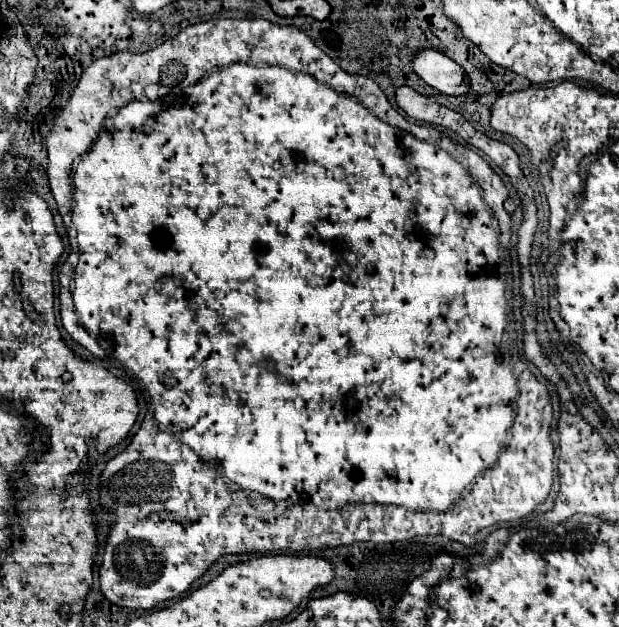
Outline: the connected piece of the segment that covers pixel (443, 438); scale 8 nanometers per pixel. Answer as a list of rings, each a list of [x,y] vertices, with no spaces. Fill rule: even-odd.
[[[211,19],[211,21],[205,21],[205,23],[197,23],[197,25],[189,25],[189,27],[187,27],[187,29],[183,29],[183,31],[181,31],[181,33],[179,33],[179,35],[177,35],[177,37],[173,37],[173,39],[169,39],[169,41],[165,41],[165,43],[163,43],[163,45],[159,45],[159,47],[155,47],[155,49],[151,49],[151,51],[147,51],[147,53],[129,53],[129,51],[121,51],[121,53],[113,53],[113,55],[109,55],[109,57],[103,57],[103,59],[97,59],[97,61],[93,61],[93,63],[91,63],[91,65],[89,65],[89,67],[87,67],[87,69],[85,69],[85,71],[83,71],[83,77],[81,77],[81,81],[79,81],[79,85],[77,85],[77,87],[75,87],[75,91],[73,91],[73,93],[71,93],[71,99],[69,99],[69,103],[67,103],[67,107],[65,107],[65,109],[63,109],[63,111],[61,111],[61,115],[59,115],[59,117],[57,117],[57,119],[55,119],[55,125],[53,125],[53,129],[51,129],[51,133],[49,133],[49,137],[47,137],[47,151],[49,151],[49,169],[47,169],[47,175],[49,175],[49,185],[51,185],[51,191],[53,191],[53,195],[55,195],[55,201],[57,201],[57,207],[59,207],[59,213],[61,213],[61,217],[65,217],[65,215],[67,215],[67,213],[69,213],[69,211],[71,211],[71,217],[73,217],[73,225],[75,225],[75,229],[77,229],[77,239],[75,239],[75,237],[73,237],[73,235],[69,235],[69,239],[71,239],[71,249],[73,249],[73,251],[71,251],[71,253],[69,253],[69,259],[67,259],[67,261],[65,261],[65,263],[63,263],[63,267],[61,267],[61,275],[59,275],[59,281],[61,281],[61,291],[59,291],[59,301],[61,301],[61,323],[63,323],[63,327],[65,327],[65,331],[67,331],[67,333],[69,333],[69,335],[71,335],[71,339],[73,339],[73,341],[75,341],[75,343],[77,343],[77,345],[81,345],[81,347],[83,347],[83,349],[87,349],[87,351],[89,351],[89,353],[91,353],[91,355],[95,355],[95,357],[99,357],[99,355],[105,355],[105,353],[103,353],[103,349],[101,349],[101,347],[99,347],[99,343],[97,343],[97,341],[95,341],[95,339],[93,339],[93,337],[97,337],[97,339],[101,339],[101,341],[107,341],[107,343],[111,343],[111,353],[113,353],[113,357],[115,357],[115,359],[117,359],[117,361],[119,361],[119,363],[123,363],[123,365],[125,365],[125,367],[127,367],[127,369],[129,369],[129,371],[133,371],[133,373],[135,373],[135,375],[137,375],[137,377],[139,377],[139,379],[141,379],[141,381],[143,381],[143,385],[145,385],[145,389],[147,389],[147,391],[149,391],[149,395],[151,395],[151,401],[153,401],[153,405],[155,405],[155,417],[153,417],[153,413],[147,413],[147,415],[145,415],[145,419],[143,419],[143,423],[141,423],[141,427],[139,427],[139,431],[137,431],[137,433],[135,433],[135,435],[133,435],[133,439],[131,439],[131,445],[129,445],[129,447],[127,447],[127,449],[123,449],[123,451],[121,451],[121,453],[117,453],[117,455],[115,455],[115,457],[113,457],[113,459],[111,459],[111,461],[107,461],[107,463],[105,463],[105,469],[103,469],[103,473],[101,473],[101,475],[99,475],[99,497],[101,497],[101,499],[103,499],[103,497],[115,497],[115,505],[113,505],[113,507],[111,507],[111,509],[109,509],[109,511],[107,511],[107,513],[109,513],[109,515],[111,515],[111,517],[113,517],[113,519],[115,519],[115,521],[113,521],[113,525],[111,525],[111,529],[109,529],[109,531],[107,531],[107,537],[105,537],[105,553],[103,553],[103,563],[101,563],[101,565],[99,565],[99,585],[101,585],[101,593],[103,593],[103,595],[105,595],[105,599],[109,599],[109,601],[111,601],[111,603],[115,603],[115,605],[119,605],[119,607],[131,607],[131,609],[153,609],[153,607],[155,607],[155,605],[157,605],[157,603],[161,603],[161,601],[167,601],[167,599],[171,599],[171,597],[175,597],[175,595],[179,595],[179,593],[183,593],[183,591],[187,591],[187,589],[189,589],[189,585],[191,585],[191,583],[193,583],[193,581],[195,581],[195,579],[197,579],[197,577],[201,577],[201,575],[203,575],[203,573],[205,573],[205,571],[207,571],[207,567],[209,567],[209,565],[211,565],[211,563],[213,563],[213,561],[215,561],[215,559],[219,559],[219,557],[221,557],[221,555],[229,555],[229,553],[301,553],[301,551],[315,551],[315,549],[323,549],[323,547],[337,547],[337,545],[349,545],[349,543],[353,543],[353,541],[373,541],[373,543],[393,543],[393,541],[405,541],[405,539],[411,539],[411,537],[417,537],[417,535],[445,535],[445,537],[449,537],[449,539],[453,539],[453,541],[459,541],[459,543],[463,543],[463,545],[469,545],[469,547],[471,547],[471,545],[475,545],[475,535],[477,535],[477,533],[479,533],[479,531],[481,531],[481,529],[487,529],[487,527],[491,527],[491,525],[495,525],[495,523],[503,523],[503,521],[515,521],[515,519],[521,519],[521,517],[525,517],[525,515],[531,515],[531,513],[533,513],[533,511],[535,511],[535,509],[537,509],[537,507],[539,507],[539,505],[543,505],[543,503],[545,503],[545,499],[547,499],[547,497],[549,497],[549,491],[551,491],[551,483],[553,483],[553,455],[555,455],[555,447],[553,447],[553,441],[551,441],[551,419],[553,419],[553,405],[551,405],[551,395],[549,395],[549,389],[547,389],[547,387],[545,387],[545,383],[541,383],[541,381],[537,381],[537,377],[535,377],[535,375],[533,375],[533,373],[531,373],[531,371],[529,371],[529,369],[527,369],[527,365],[525,365],[525,363],[521,363],[521,365],[515,365],[515,375],[517,375],[517,377],[515,377],[515,375],[513,375],[513,361],[511,361],[511,351],[509,351],[509,315],[511,315],[511,311],[509,311],[509,305],[507,305],[507,299],[505,299],[505,291],[507,291],[507,265],[505,265],[505,263],[503,263],[503,259],[501,259],[501,243],[499,243],[499,223],[501,223],[501,237],[503,237],[503,239],[511,239],[511,225],[513,225],[513,221],[511,221],[511,215],[507,215],[507,211],[505,211],[505,209],[503,209],[503,201],[505,201],[505,199],[507,199],[507,197],[509,197],[509,189],[507,189],[507,185],[505,185],[505,183],[503,183],[503,179],[501,179],[501,177],[499,177],[499,175],[497,175],[497,173],[495,173],[495,171],[493,171],[493,169],[491,169],[491,165],[489,165],[489,163],[487,163],[487,161],[485,161],[485,159],[481,159],[481,157],[479,157],[479,155],[478,155],[478,154],[476,154],[476,153],[475,153],[475,152],[474,152],[474,151],[472,151],[472,150],[471,150],[471,149],[469,149],[469,148],[468,148],[468,147],[466,147],[466,146],[463,146],[463,145],[460,145],[460,144],[457,144],[457,143],[458,143],[458,142],[456,142],[456,141],[454,141],[454,140],[452,140],[452,139],[451,139],[451,138],[449,138],[449,137],[448,137],[448,136],[446,136],[446,135],[444,135],[444,134],[442,134],[442,133],[440,133],[440,132],[439,132],[439,131],[437,131],[437,129],[435,129],[435,127],[427,127],[427,125],[413,125],[413,123],[409,123],[409,121],[407,121],[407,119],[405,119],[405,117],[403,117],[403,115],[399,115],[399,113],[397,113],[397,111],[395,111],[395,109],[393,109],[393,107],[391,107],[391,103],[389,103],[389,101],[387,101],[387,97],[385,97],[385,93],[383,93],[383,91],[381,91],[381,87],[379,87],[379,85],[377,85],[377,83],[375,83],[375,81],[373,81],[373,79],[369,79],[369,77],[363,77],[363,75],[353,75],[353,73],[345,73],[345,71],[343,71],[343,69],[341,69],[341,67],[339,67],[339,65],[337,65],[337,63],[335,63],[335,61],[333,61],[333,59],[331,59],[331,57],[327,57],[327,55],[325,55],[325,53],[323,53],[323,51],[321,51],[321,49],[319,49],[319,47],[317,47],[317,45],[315,45],[315,43],[313,43],[313,41],[311,41],[311,39],[309,39],[309,37],[307,37],[307,35],[305,35],[305,33],[301,33],[301,31],[299,31],[299,29],[295,29],[295,27],[281,27],[281,25],[273,25],[273,23],[269,23],[269,21],[265,21],[265,19]],[[211,69],[213,69],[213,71],[215,71],[215,69],[219,69],[219,71],[215,71],[215,73],[213,73],[213,75],[209,75],[209,77],[207,77],[207,71],[211,71]],[[185,87],[187,87],[187,91],[183,91],[183,93],[181,93],[181,95],[169,95],[169,93],[177,93],[177,91],[179,91],[179,89],[185,89]],[[119,107],[123,107],[123,111],[119,111],[119,115],[115,115],[115,119],[107,119],[107,117],[109,117],[109,115],[113,115],[113,111],[117,111],[117,109],[119,109]],[[85,153],[87,153],[87,159],[83,159],[83,163],[79,163],[79,167],[77,167],[77,169],[75,169],[75,177],[73,177],[73,183],[75,183],[75,195],[73,195],[73,185],[72,185],[72,176],[71,176],[71,175],[72,175],[72,174],[73,174],[73,169],[74,169],[74,167],[75,167],[75,163],[77,163],[77,161],[79,161],[79,159],[81,159],[81,157],[83,157],[83,155],[85,155]],[[75,263],[77,263],[77,267],[75,267],[75,293],[73,293],[73,289],[71,289],[71,285],[73,285],[73,277],[71,277],[71,275],[73,275],[73,269],[71,269],[71,265],[75,265]],[[73,301],[75,301],[75,309],[77,309],[77,313],[79,313],[79,319],[81,319],[81,323],[83,323],[83,327],[85,327],[85,329],[87,329],[87,331],[89,331],[89,333],[91,333],[91,335],[93,335],[93,337],[91,337],[91,335],[87,335],[87,331],[85,331],[85,329],[83,329],[83,327],[81,327],[81,323],[79,323],[79,319],[77,319],[77,315],[75,315],[75,309],[73,309]],[[155,419],[157,419],[157,421],[159,421],[159,423],[161,423],[161,425],[165,425],[165,427],[167,427],[167,431],[171,431],[171,433],[173,433],[173,435],[177,435],[177,437],[179,437],[179,439],[181,439],[181,441],[183,441],[183,443],[179,443],[179,439],[177,439],[177,437],[173,437],[173,435],[171,435],[171,433],[167,433],[167,431],[163,431],[163,429],[161,429],[161,425],[159,425],[159,423],[157,423],[157,421],[155,421]],[[265,500],[272,500],[272,501],[274,501],[274,502],[275,502],[275,504],[276,504],[276,507],[275,507],[275,508],[274,508],[274,509],[273,509],[273,510],[272,510],[272,511],[265,511],[265,510],[263,510],[263,509],[262,509],[262,508],[261,508],[261,507],[259,507],[259,505],[260,505],[260,502],[263,502],[263,501],[265,501]]]

